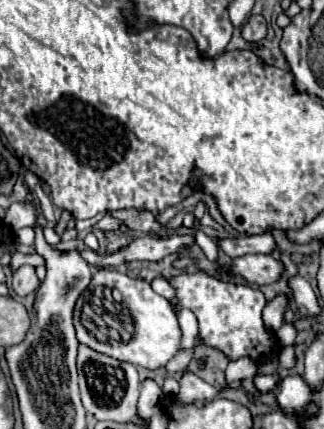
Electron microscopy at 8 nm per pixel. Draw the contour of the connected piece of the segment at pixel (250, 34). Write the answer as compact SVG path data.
M251 16L249 22L241 28L241 34L247 42L259 42L267 36L267 20L263 16Z

